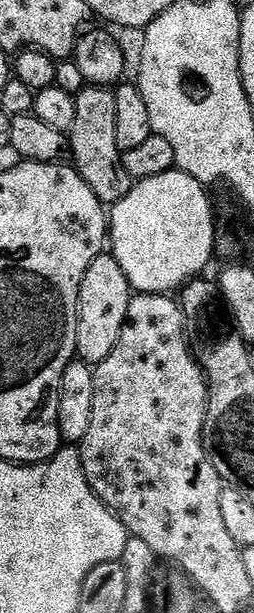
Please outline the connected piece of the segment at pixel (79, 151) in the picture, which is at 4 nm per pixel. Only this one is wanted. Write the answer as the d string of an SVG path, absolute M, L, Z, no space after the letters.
M85 85L74 95L74 121L70 132L70 159L77 173L94 189L94 197L98 197L101 203L111 205L117 203L131 189L133 180L128 178L124 171L122 152L118 145L118 137L114 137L114 97L107 86Z

